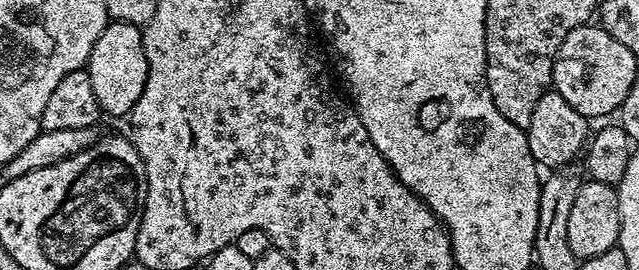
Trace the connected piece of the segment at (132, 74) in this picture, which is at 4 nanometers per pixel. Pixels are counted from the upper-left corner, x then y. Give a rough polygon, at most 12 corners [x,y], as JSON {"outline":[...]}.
{"outline":[[110,21],[87,64],[106,116],[147,85],[142,28]]}

